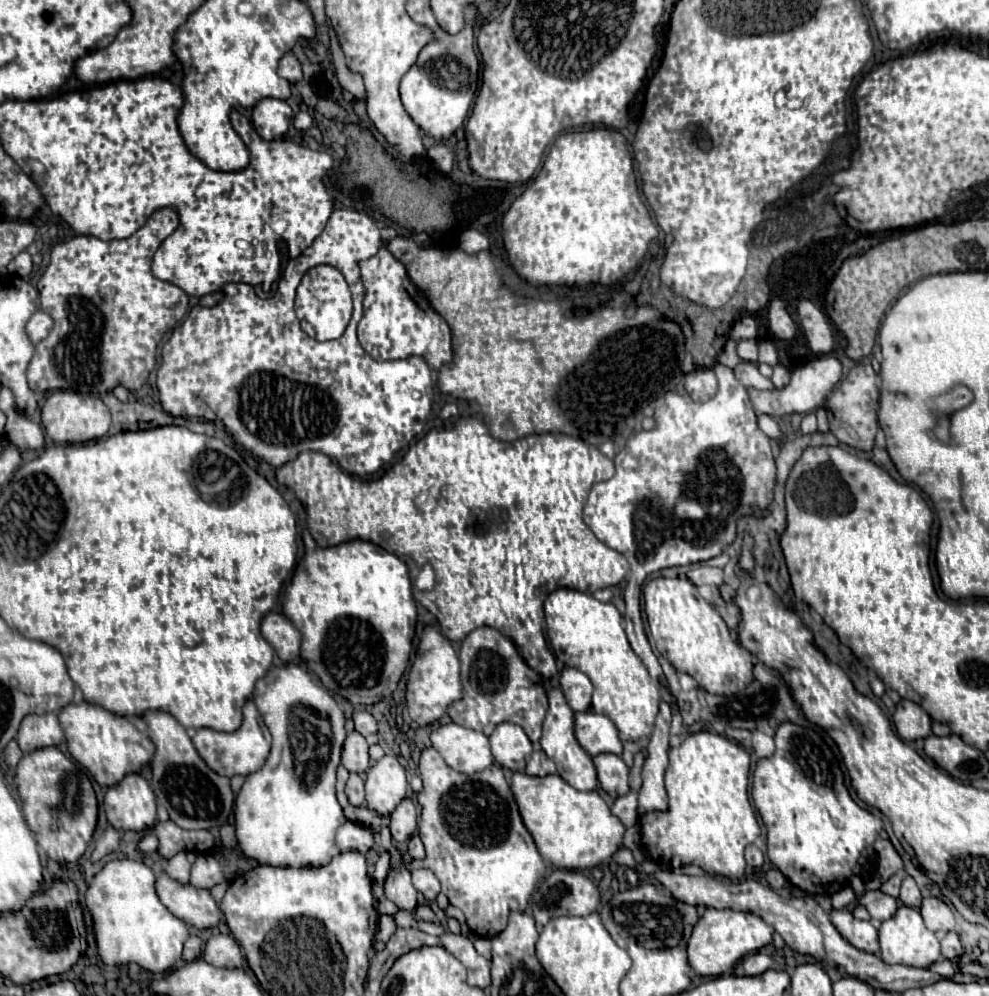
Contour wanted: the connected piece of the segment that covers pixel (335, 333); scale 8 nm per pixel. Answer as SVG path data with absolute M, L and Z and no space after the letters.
M317 265L305 273L301 285L297 287L297 319L301 321L301 329L317 341L339 339L351 321L353 303L351 291L345 277L331 265Z

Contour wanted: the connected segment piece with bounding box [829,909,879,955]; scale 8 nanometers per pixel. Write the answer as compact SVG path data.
M831 909L831 923L857 949L879 955L879 935L869 921L855 919L849 909Z

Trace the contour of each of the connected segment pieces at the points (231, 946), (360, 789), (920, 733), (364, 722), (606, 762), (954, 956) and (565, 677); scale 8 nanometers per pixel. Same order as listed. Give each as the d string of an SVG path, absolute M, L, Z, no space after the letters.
M213 933L205 945L203 959L221 969L239 969L243 965L243 953L233 935Z
M351 773L351 775L349 775L345 793L347 793L351 805L355 805L355 807L363 805L363 801L365 801L365 787L363 787L363 779L361 779L357 773Z
M901 699L897 703L893 721L895 721L895 727L897 727L899 737L905 739L905 741L925 739L925 737L931 735L933 721L931 721L929 713L921 705L917 705L913 701Z
M357 711L355 715L353 715L353 721L355 721L355 729L363 735L363 737L367 737L367 735L371 735L371 733L377 733L377 721L375 721L375 717L371 715L371 713L367 713L367 711Z
M597 755L593 757L593 763L597 767L597 779L601 783L601 789L615 797L623 797L631 791L631 783L629 783L629 767L625 765L625 761L617 755Z
M955 931L945 933L945 935L941 937L941 947L943 947L943 955L945 955L949 961L957 961L957 959L961 959L961 955L963 955L963 945L961 945L959 935L957 935Z
M565 669L561 673L561 691L573 711L589 711L591 707L591 681L585 673L577 669Z

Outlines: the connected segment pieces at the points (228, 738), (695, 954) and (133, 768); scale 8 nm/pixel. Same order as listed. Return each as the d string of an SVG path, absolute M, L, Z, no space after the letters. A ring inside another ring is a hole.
M251 699L243 705L243 725L237 731L219 733L219 731L213 731L213 729L199 729L197 735L193 737L195 749L199 751L203 761L215 773L225 775L225 777L233 777L235 773L245 777L245 775L255 773L257 769L261 769L267 755L269 755L271 741L270 733L262 722L261 713L257 711L257 707L255 707L255 703Z
M707 909L705 915L697 921L691 941L687 945L689 965L697 975L703 975L703 977L723 975L731 971L741 957L755 953L761 947L773 943L773 933L775 929L753 913L743 913L733 909Z
M91 703L67 705L59 715L71 757L83 765L101 787L119 785L127 773L141 773L155 755L153 741L143 735L129 717L117 717Z

